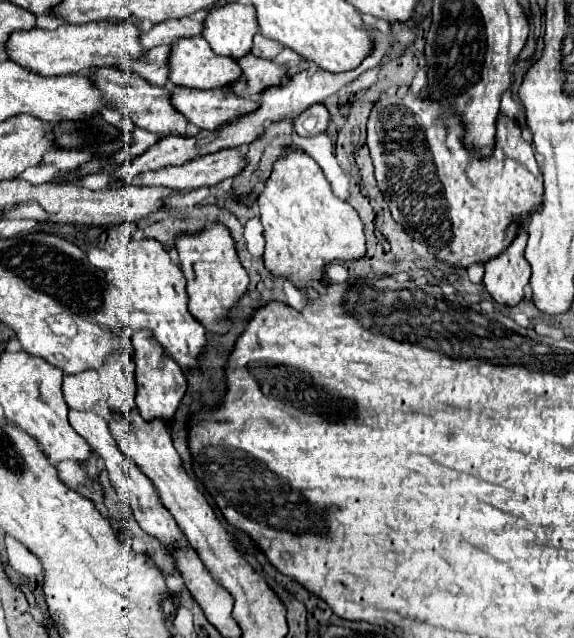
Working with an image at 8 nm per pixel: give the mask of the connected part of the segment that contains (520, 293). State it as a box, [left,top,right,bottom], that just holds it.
[484,226,530,306]

